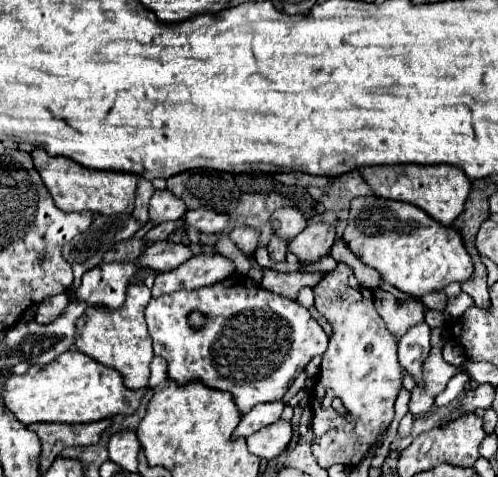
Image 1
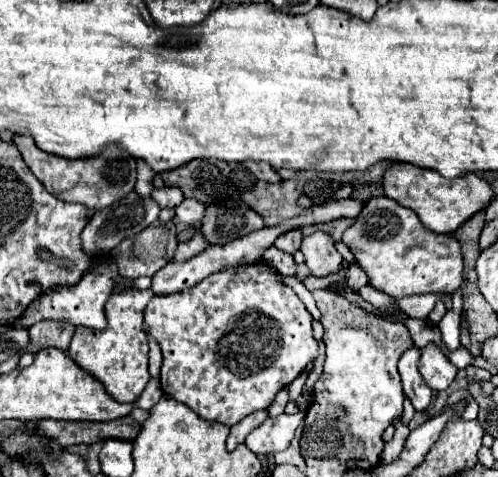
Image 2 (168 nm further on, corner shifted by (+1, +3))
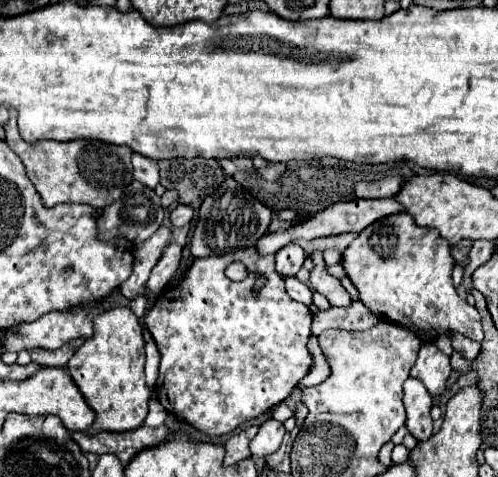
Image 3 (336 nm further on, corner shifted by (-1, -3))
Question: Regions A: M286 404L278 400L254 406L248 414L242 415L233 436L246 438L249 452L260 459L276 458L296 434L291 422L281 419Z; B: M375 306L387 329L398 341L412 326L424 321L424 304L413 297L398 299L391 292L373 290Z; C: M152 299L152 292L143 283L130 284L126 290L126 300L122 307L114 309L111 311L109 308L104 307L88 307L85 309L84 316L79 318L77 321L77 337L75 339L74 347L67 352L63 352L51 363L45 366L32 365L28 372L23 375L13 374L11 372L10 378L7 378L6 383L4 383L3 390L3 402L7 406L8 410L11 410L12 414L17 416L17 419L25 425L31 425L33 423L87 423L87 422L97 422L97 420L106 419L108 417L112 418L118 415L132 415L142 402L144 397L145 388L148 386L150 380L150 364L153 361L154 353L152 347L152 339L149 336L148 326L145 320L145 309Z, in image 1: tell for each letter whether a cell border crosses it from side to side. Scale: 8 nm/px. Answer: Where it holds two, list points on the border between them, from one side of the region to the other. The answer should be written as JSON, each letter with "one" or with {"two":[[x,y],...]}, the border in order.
{"A":{"two":[[280,419],[262,427],[245,437]]},"B":"one","C":{"two":[[73,348],[117,370],[128,387],[144,389]]}}

